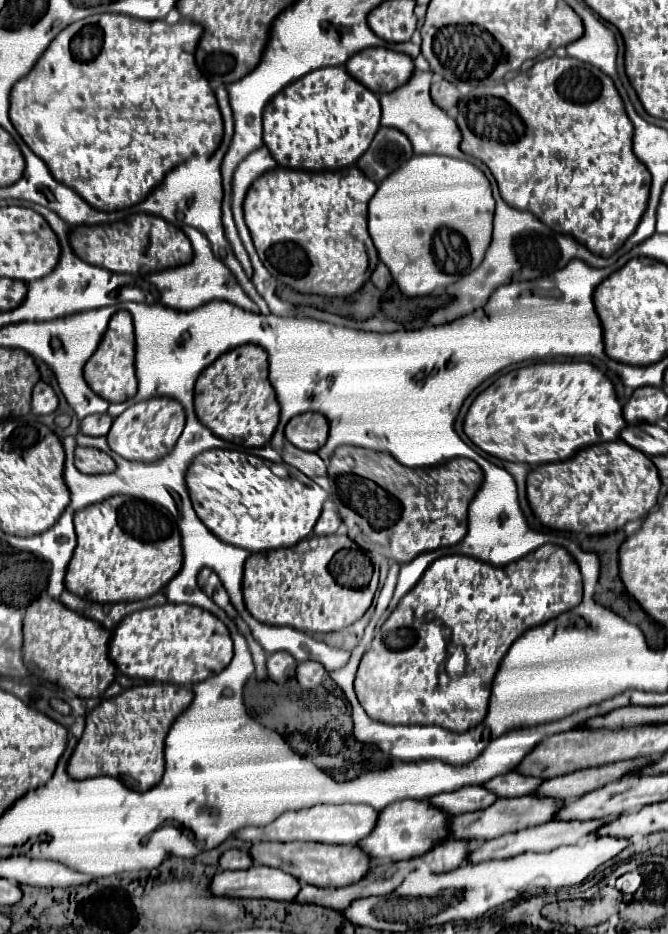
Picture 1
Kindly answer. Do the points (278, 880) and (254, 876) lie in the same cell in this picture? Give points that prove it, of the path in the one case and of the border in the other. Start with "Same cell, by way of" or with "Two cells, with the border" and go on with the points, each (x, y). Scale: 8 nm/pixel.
Same cell, by way of (266, 882)

